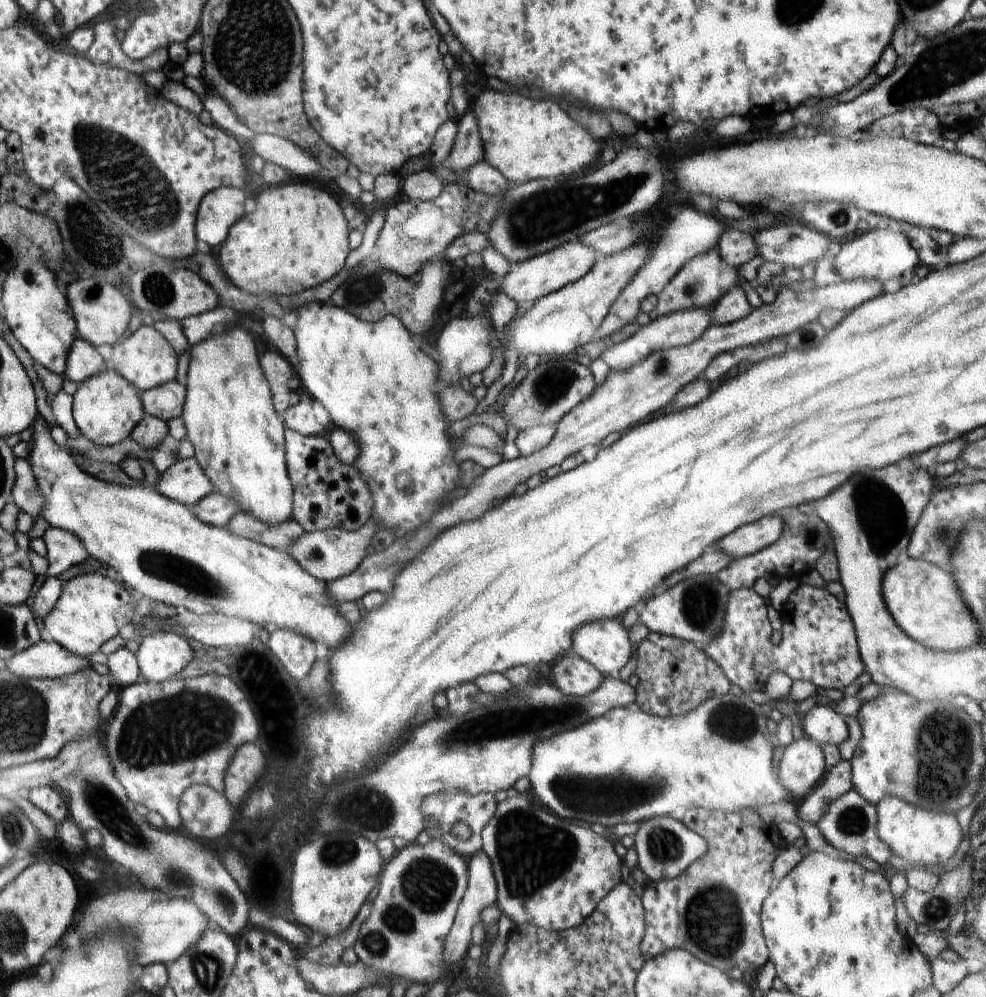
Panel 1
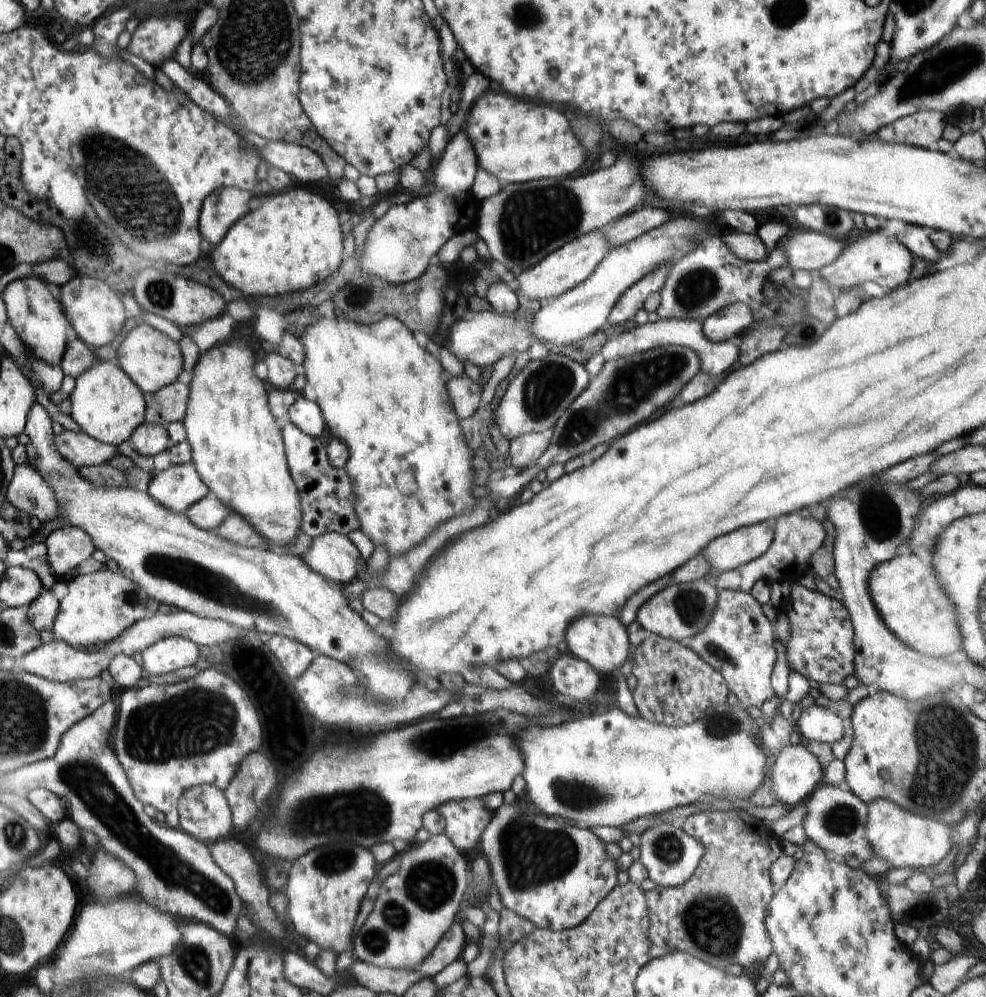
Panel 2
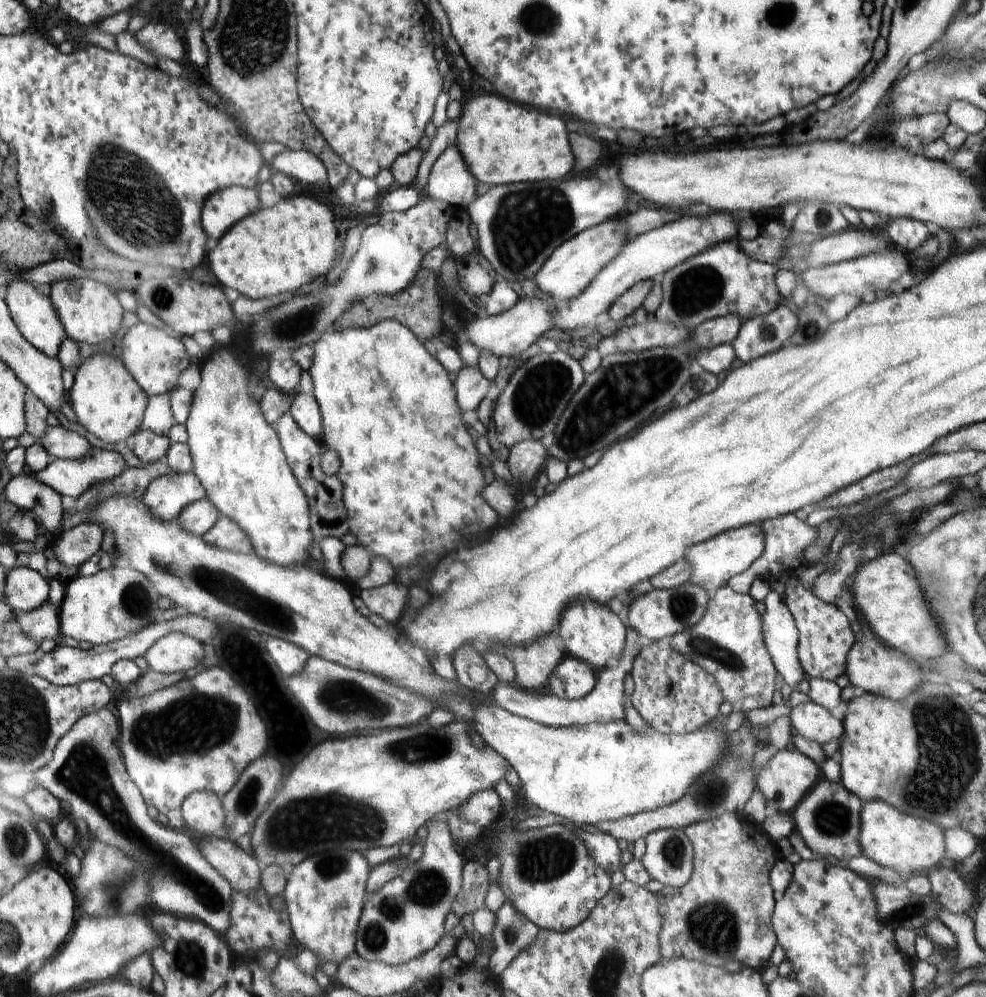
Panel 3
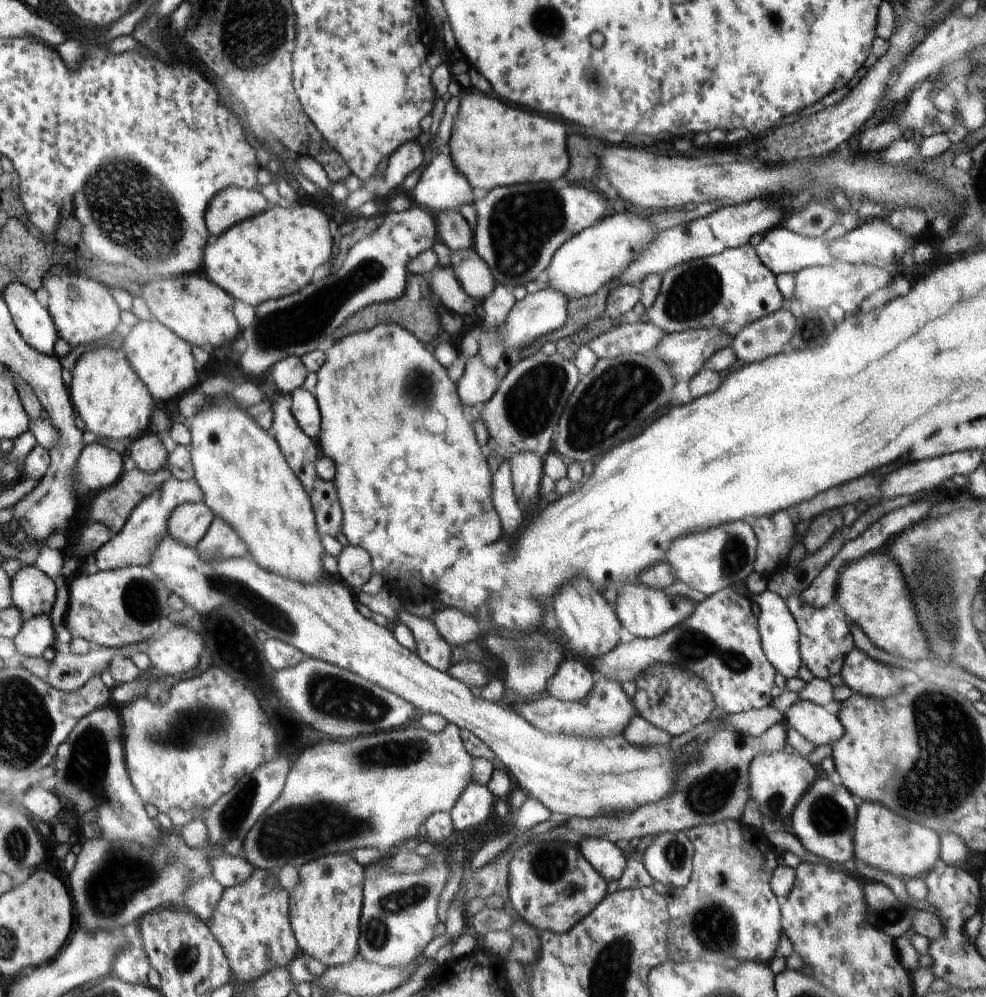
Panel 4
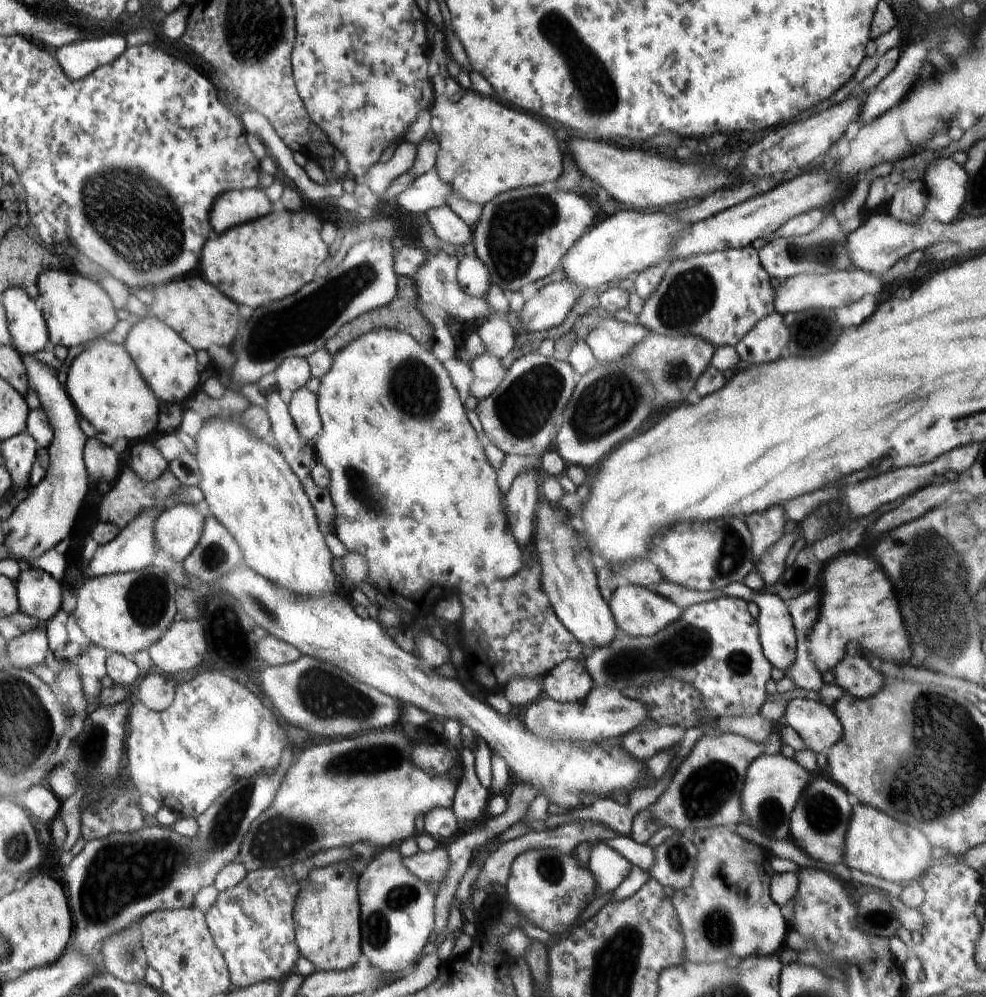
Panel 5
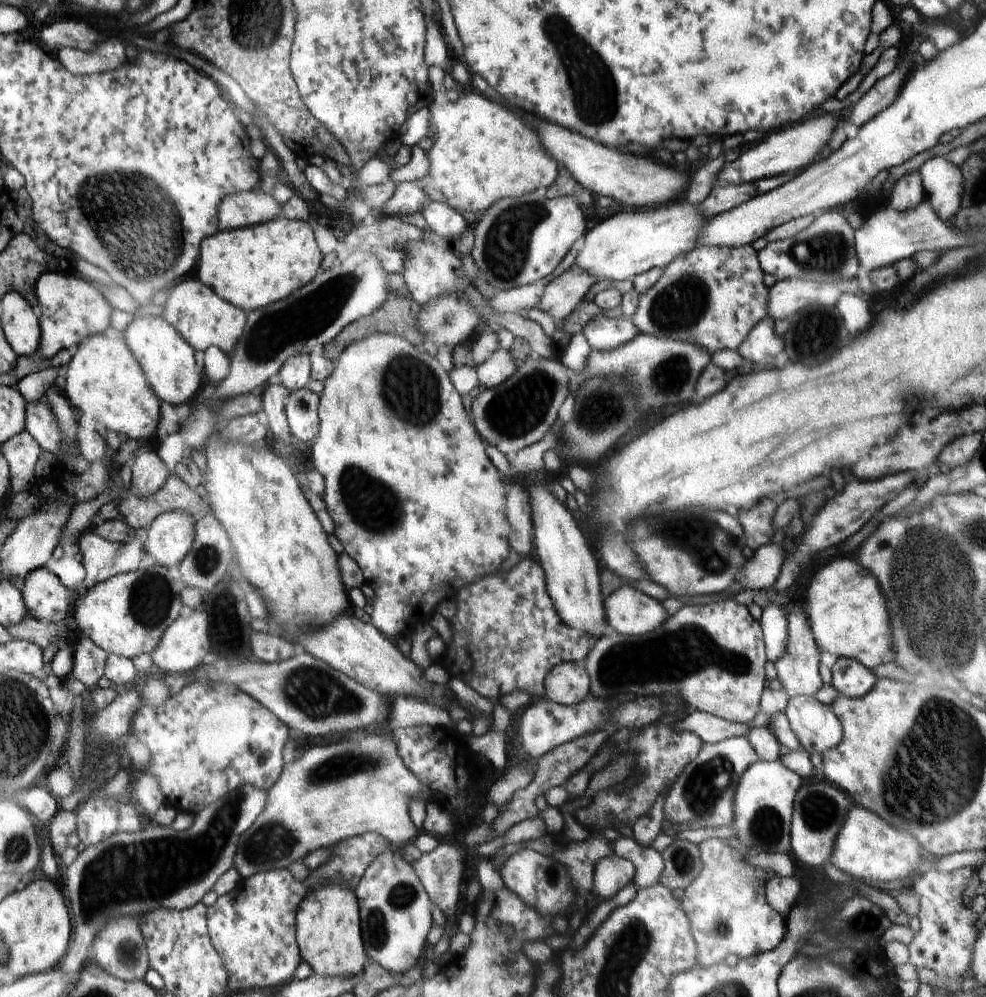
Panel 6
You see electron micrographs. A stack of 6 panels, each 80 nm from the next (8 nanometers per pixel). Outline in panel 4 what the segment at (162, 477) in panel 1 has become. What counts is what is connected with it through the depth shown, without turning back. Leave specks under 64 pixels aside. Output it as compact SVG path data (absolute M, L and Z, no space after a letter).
M170 477L163 482L163 485L156 489L151 495L142 499L130 513L126 524L118 534L101 546L92 557L95 560L99 571L111 571L124 567L148 567L157 546L167 536L167 522L171 512L178 505L184 503L199 503L204 500L202 489L196 484L195 479L191 481L181 481Z

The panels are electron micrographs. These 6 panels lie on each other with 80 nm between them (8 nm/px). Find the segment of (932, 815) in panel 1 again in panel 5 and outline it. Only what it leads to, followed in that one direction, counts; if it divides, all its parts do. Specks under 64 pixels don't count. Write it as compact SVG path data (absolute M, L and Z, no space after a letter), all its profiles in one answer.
M868 804L852 805L852 820L844 844L844 865L851 871L860 870L904 886L921 877L929 868L934 844L920 830L892 820L888 814L874 810Z

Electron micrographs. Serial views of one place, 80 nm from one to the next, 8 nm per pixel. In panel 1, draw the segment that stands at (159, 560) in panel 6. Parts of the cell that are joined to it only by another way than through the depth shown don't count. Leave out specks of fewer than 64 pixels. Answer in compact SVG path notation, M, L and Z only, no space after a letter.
M212 491L207 497L192 507L203 523L215 527L226 527L231 518L240 511L239 504L223 494Z

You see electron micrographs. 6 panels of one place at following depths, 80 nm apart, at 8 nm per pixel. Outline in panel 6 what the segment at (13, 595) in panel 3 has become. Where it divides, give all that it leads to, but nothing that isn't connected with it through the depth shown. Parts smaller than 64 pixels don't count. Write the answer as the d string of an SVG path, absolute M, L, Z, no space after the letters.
M46 567L29 573L21 589L28 614L38 621L60 624L69 616L68 589Z

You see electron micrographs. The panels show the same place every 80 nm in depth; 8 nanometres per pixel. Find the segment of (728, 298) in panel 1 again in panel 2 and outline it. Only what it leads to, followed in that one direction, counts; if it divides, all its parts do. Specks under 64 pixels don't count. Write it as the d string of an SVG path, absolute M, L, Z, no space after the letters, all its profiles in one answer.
M730 303L703 323L704 336L713 343L736 341L756 320L756 314L744 303Z

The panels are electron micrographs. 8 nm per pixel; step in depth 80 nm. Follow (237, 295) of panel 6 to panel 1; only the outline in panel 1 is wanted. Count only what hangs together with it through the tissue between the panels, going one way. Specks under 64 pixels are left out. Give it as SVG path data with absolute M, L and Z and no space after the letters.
M292 177L274 188L260 192L256 198L256 210L248 214L244 222L236 224L231 229L231 234L220 250L218 265L224 276L240 290L254 295L270 293L275 297L280 294L296 294L318 286L344 268L344 261L350 252L349 232L338 202L327 192L314 188L307 181Z

